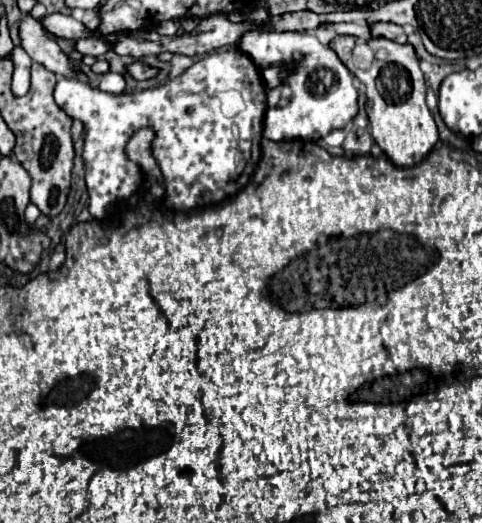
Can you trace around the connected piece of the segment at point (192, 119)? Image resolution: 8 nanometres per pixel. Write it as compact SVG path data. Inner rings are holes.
M240 49L208 55L206 61L194 63L194 67L176 79L170 79L166 85L144 89L134 95L112 95L76 79L58 77L54 101L70 117L80 119L86 127L82 157L86 165L90 213L96 219L106 219L116 199L130 197L140 187L140 167L128 161L124 153L128 139L140 127L148 127L156 134L155 139L152 139L152 155L158 161L164 177L164 207L190 211L212 207L236 195L248 183L260 159L264 111L268 107L264 89L266 85L262 81L260 67L256 67L252 59L244 57L244 51ZM208 65L222 67L218 69L222 73L222 79L220 73L216 69L208 69ZM214 85L222 85L222 89L212 89ZM218 91L240 91L246 105L260 105L260 113L246 113L246 127L240 127L238 117L216 113L214 103L218 101ZM190 153L192 157L187 157Z

